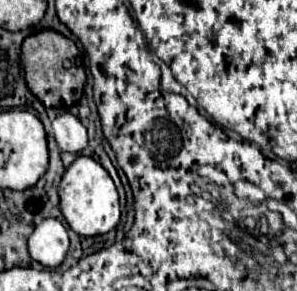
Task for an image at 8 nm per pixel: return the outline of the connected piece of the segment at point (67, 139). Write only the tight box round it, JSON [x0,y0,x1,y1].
[53,112,89,152]

